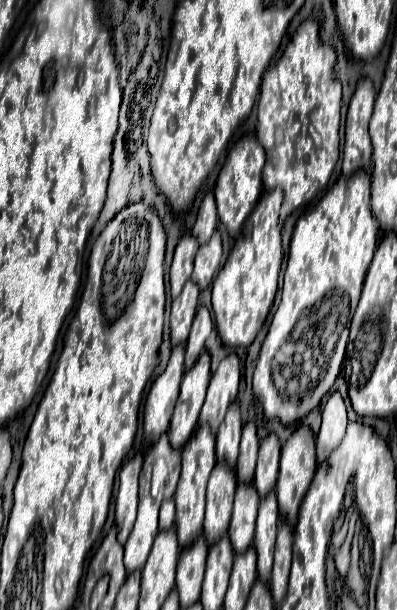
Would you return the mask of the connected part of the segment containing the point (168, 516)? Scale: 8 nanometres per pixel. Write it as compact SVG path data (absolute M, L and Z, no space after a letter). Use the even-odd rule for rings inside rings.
M166 500L160 508L160 530L174 526L174 500Z

